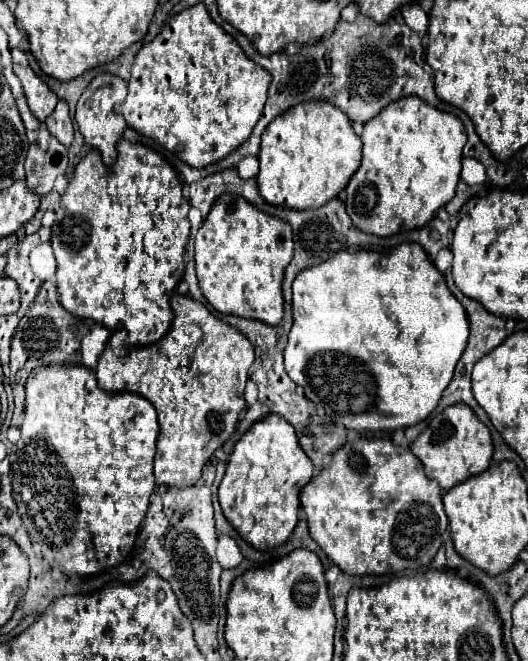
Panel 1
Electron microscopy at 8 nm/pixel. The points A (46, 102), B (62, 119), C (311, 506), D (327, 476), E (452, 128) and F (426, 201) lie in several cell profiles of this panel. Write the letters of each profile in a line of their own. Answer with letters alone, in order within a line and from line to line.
A
B
C D
E F

